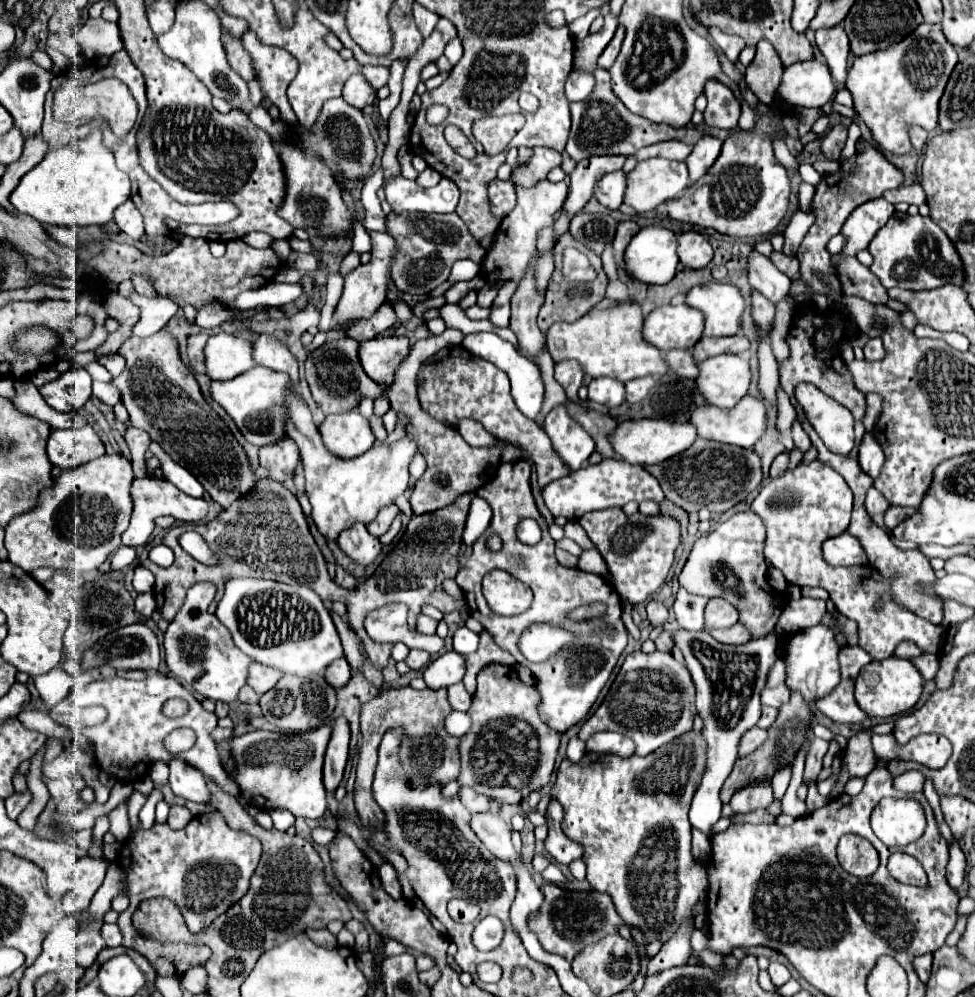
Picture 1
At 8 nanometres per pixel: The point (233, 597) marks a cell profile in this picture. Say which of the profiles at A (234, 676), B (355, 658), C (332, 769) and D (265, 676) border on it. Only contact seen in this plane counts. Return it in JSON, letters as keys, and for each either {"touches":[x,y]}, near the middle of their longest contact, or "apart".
{"A":{"touches":[231,637]},"B":{"touches":[338,633]},"C":"apart","D":{"touches":[269,665]}}

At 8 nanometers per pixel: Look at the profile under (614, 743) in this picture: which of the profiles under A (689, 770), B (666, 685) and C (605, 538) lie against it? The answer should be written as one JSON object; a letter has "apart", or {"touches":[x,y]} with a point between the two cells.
{"A":{"touches":[609,753]},"B":{"touches":[619,733]},"C":"apart"}

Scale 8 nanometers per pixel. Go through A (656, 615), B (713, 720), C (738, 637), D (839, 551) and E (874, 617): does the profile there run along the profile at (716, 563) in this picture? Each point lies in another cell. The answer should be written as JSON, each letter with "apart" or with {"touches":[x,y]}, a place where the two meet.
{"A":"apart","B":{"touches":[762,637]},"C":{"touches":[746,629]},"D":"apart","E":{"touches":[765,536]}}

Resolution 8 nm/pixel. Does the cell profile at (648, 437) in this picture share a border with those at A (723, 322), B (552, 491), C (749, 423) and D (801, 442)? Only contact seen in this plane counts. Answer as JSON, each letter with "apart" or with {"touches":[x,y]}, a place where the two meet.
{"A":"apart","B":{"touches":[632,463]},"C":{"touches":[694,428]},"D":"apart"}

